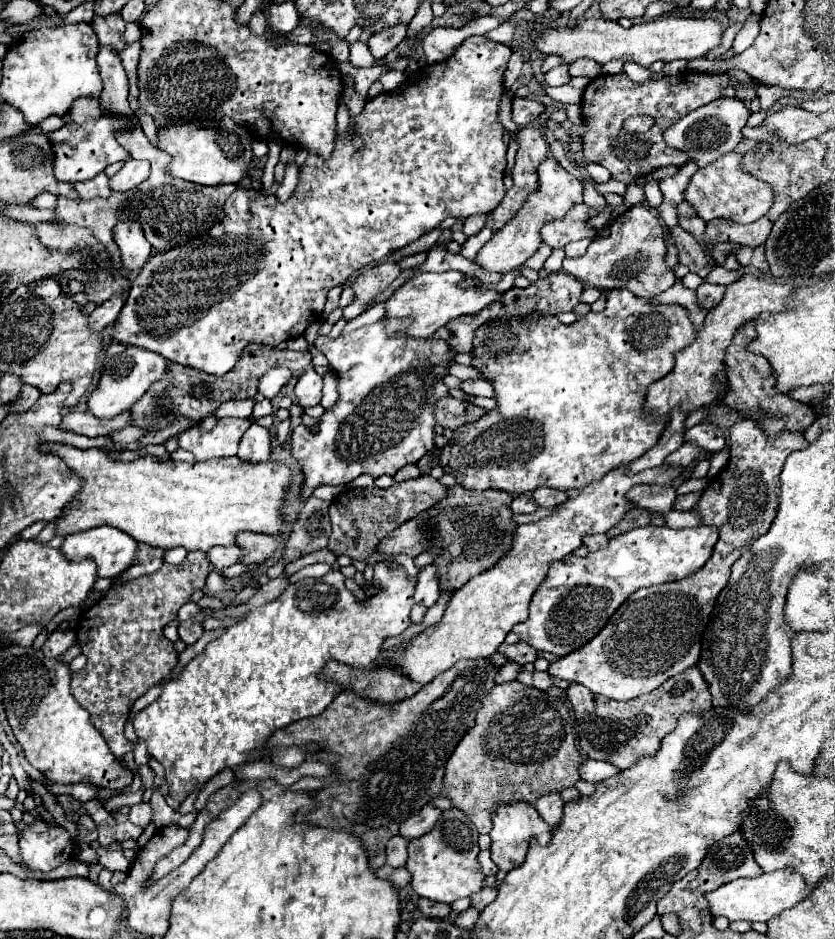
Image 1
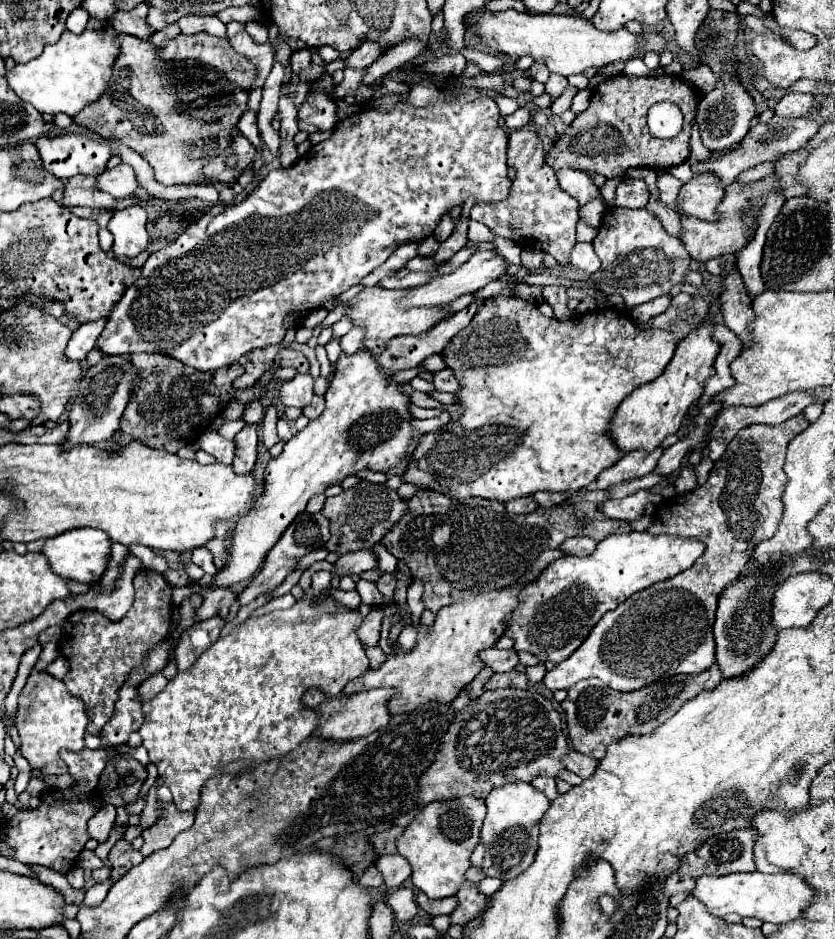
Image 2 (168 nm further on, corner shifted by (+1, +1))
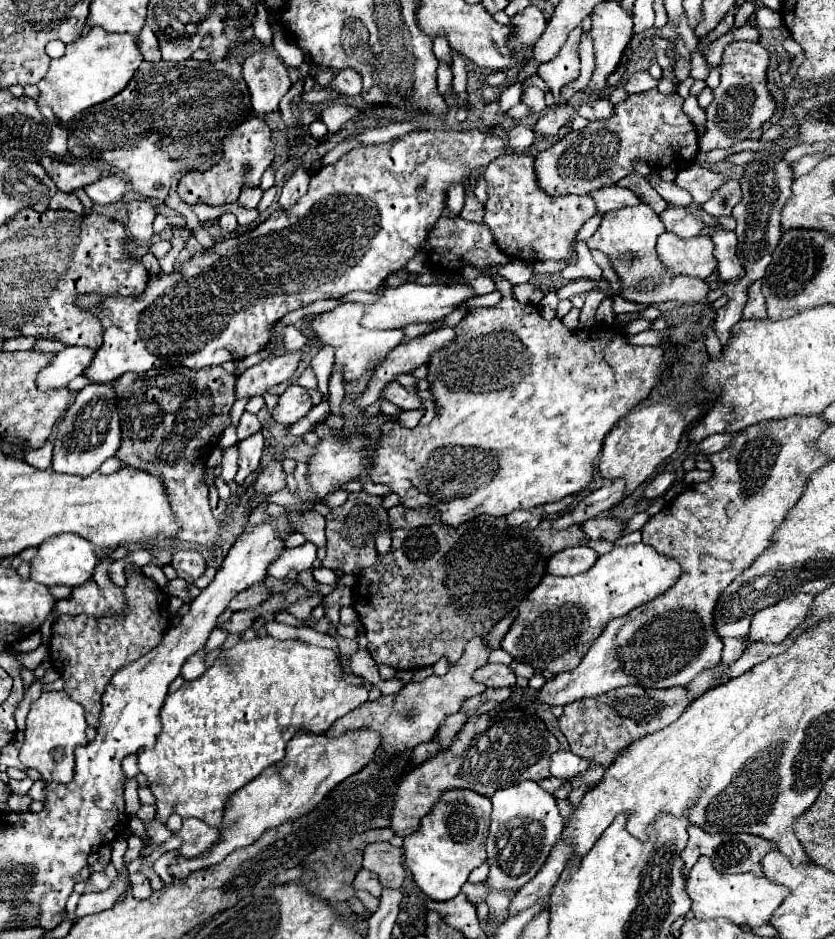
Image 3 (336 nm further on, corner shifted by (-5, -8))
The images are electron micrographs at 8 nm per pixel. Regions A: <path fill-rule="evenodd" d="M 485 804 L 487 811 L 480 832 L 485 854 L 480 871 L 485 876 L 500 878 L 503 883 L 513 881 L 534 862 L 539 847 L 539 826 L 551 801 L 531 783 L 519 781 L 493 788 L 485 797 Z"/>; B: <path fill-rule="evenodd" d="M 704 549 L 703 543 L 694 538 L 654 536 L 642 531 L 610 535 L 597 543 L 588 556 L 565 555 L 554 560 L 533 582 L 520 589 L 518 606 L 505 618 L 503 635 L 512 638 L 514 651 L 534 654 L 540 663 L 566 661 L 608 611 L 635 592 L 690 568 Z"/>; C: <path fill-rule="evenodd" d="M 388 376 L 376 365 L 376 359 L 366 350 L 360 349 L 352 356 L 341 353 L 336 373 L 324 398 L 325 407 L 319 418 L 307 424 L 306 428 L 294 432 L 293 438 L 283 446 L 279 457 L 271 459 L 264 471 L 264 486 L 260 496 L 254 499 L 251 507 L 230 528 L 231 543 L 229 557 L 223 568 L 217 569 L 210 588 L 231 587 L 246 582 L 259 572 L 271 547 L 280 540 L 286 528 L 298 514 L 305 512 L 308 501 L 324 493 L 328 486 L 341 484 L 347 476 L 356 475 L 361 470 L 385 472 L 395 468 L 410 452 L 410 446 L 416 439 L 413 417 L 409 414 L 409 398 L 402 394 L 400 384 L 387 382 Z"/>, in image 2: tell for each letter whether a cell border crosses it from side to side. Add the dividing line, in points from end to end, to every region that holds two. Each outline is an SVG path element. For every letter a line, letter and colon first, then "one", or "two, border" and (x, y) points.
A: one
B: one
C: one

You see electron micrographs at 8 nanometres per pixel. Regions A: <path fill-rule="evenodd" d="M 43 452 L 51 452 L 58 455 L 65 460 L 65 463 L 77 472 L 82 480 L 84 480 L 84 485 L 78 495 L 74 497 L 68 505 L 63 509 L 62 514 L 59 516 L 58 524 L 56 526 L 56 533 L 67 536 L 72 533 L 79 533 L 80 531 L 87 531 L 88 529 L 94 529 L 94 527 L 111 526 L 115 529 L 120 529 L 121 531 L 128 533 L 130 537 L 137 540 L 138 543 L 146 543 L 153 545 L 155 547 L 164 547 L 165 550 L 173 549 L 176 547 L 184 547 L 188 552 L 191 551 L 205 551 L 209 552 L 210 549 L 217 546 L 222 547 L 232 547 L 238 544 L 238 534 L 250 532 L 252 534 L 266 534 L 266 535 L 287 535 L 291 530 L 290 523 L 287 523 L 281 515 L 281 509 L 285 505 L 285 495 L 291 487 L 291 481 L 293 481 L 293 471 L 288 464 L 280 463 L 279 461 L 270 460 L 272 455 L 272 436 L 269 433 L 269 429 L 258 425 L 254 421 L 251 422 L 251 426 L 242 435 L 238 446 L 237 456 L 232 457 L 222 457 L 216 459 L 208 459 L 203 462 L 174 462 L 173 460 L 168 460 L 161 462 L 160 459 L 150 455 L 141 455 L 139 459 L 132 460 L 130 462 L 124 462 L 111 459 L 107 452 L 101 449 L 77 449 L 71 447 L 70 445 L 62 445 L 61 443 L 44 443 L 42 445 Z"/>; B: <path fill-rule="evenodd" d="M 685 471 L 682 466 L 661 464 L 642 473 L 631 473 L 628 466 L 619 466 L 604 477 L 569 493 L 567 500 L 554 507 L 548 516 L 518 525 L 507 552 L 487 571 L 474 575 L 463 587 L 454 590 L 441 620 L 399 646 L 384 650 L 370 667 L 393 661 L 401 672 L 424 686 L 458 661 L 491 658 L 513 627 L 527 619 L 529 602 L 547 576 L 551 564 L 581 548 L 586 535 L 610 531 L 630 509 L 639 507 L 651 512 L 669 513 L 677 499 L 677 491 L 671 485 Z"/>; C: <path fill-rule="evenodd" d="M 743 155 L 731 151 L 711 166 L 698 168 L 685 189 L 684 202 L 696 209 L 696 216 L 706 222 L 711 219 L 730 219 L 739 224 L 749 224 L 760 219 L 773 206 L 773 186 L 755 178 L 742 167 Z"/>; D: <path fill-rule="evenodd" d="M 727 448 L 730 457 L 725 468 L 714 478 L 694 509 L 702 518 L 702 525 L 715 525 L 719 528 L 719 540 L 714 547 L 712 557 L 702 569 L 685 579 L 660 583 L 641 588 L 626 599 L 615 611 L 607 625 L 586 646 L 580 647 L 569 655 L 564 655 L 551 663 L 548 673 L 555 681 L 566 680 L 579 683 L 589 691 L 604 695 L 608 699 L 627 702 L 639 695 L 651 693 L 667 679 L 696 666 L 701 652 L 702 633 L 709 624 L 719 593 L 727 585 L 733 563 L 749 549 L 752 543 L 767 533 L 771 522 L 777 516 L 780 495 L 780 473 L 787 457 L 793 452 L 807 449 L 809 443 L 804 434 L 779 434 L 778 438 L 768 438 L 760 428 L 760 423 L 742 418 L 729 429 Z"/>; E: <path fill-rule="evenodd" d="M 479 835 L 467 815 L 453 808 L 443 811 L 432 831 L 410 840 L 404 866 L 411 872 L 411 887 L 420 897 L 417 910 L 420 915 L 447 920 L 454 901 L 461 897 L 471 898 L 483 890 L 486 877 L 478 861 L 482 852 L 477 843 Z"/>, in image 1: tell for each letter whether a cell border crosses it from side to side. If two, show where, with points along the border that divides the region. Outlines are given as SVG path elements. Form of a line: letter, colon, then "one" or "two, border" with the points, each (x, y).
A: two, border (237, 456), (252, 461), (269, 460)
B: two, border (670, 486), (653, 483), (637, 484), (627, 494), (627, 497), (635, 506)
C: one
D: one
E: two, border (420, 898), (426, 897), (437, 902), (446, 902), (450, 905)

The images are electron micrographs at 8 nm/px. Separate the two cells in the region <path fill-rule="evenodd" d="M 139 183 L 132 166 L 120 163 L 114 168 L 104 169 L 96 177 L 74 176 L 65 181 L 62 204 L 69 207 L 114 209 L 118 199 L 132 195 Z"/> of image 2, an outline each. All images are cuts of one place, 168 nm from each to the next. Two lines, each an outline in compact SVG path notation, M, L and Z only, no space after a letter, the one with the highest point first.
M120 163L109 170L104 169L95 177L95 189L118 200L134 194L139 189L139 183L132 166Z
M84 175L74 176L65 181L62 204L69 207L110 208L114 209L117 199L110 194L95 189L95 177Z

